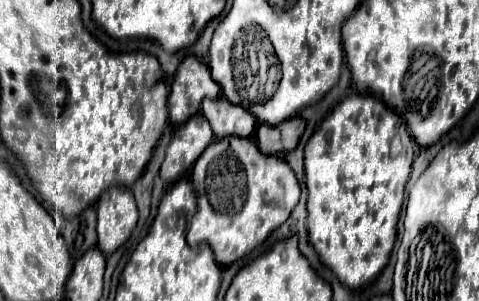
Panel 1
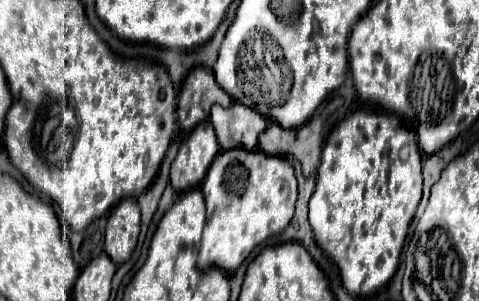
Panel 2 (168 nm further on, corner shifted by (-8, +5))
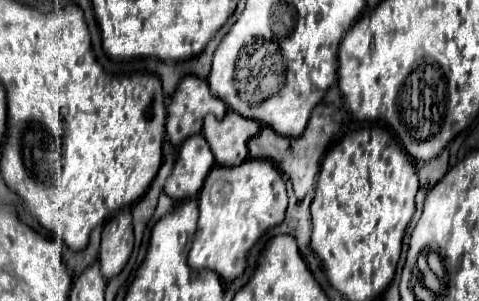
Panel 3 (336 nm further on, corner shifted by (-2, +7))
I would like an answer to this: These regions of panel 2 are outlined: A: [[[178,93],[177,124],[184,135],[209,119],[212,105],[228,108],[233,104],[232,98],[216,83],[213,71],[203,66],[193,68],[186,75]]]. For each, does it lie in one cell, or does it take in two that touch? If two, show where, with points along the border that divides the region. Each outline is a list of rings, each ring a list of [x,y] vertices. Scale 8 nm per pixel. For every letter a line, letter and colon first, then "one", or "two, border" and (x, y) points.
A: one

